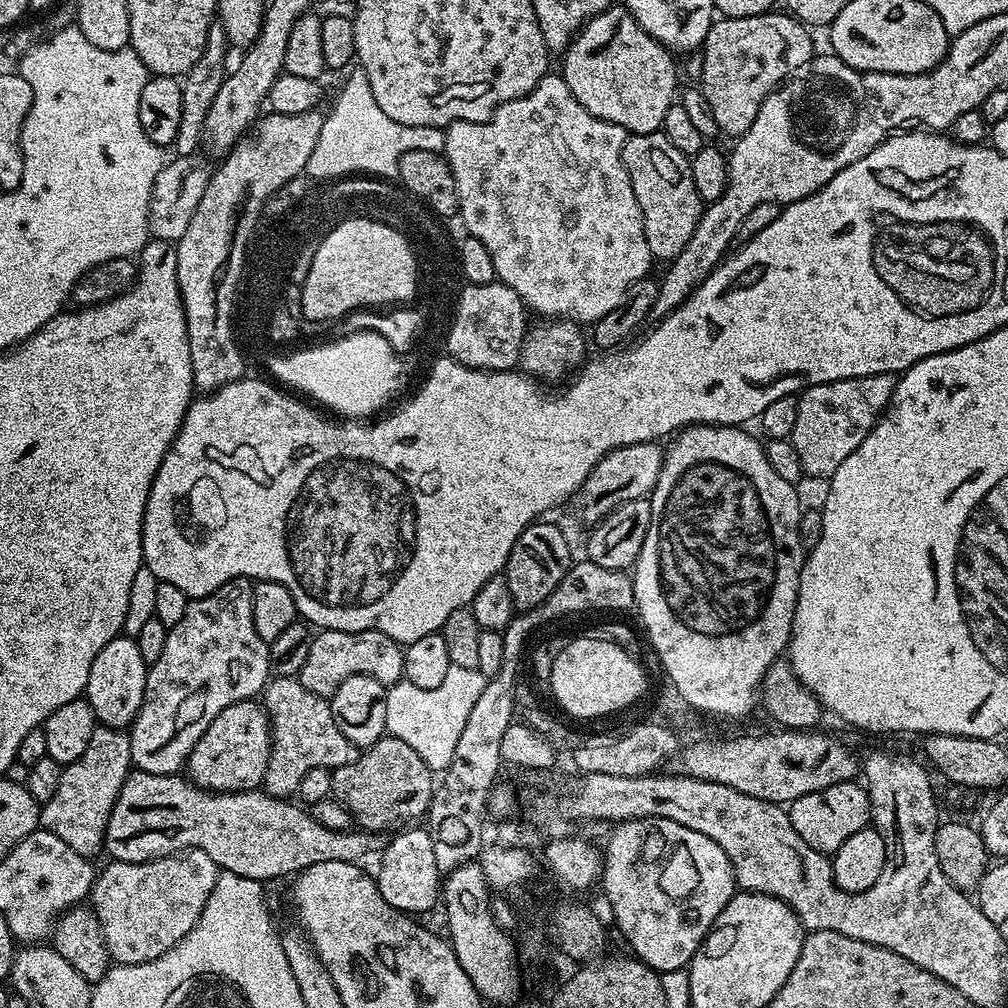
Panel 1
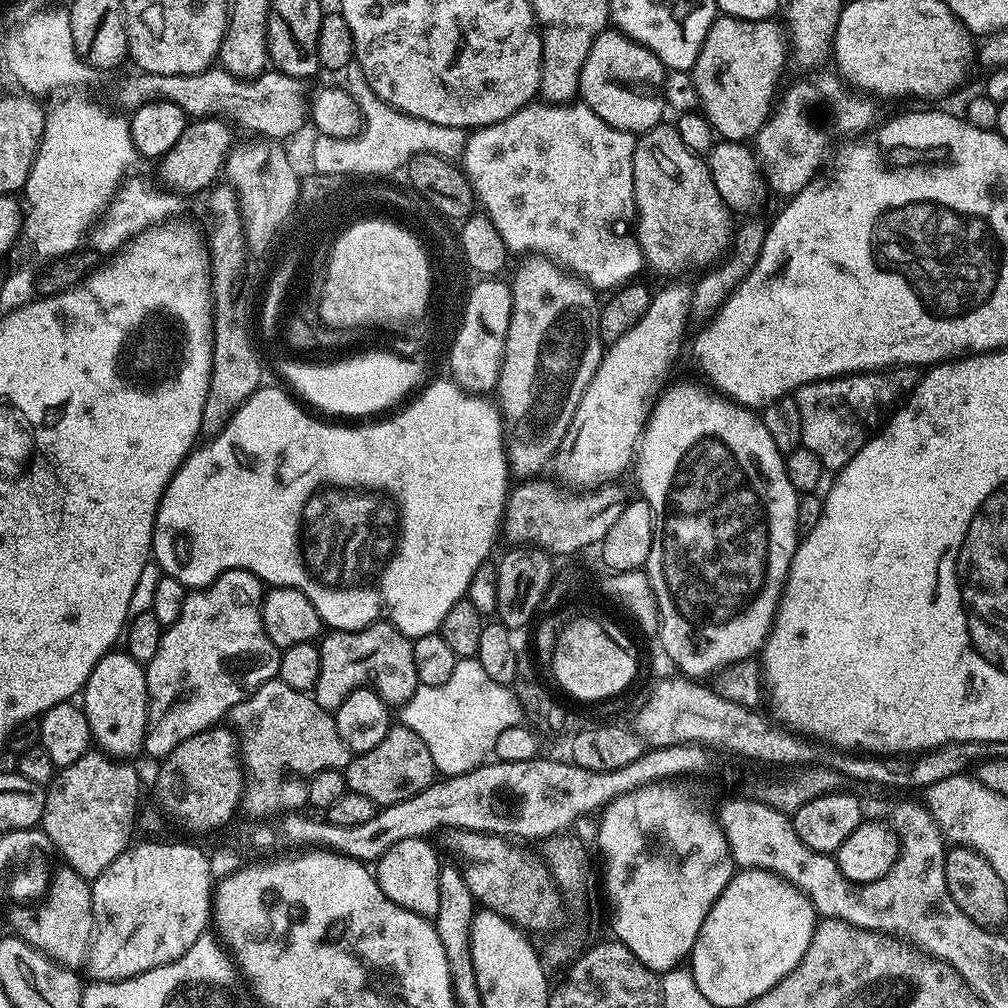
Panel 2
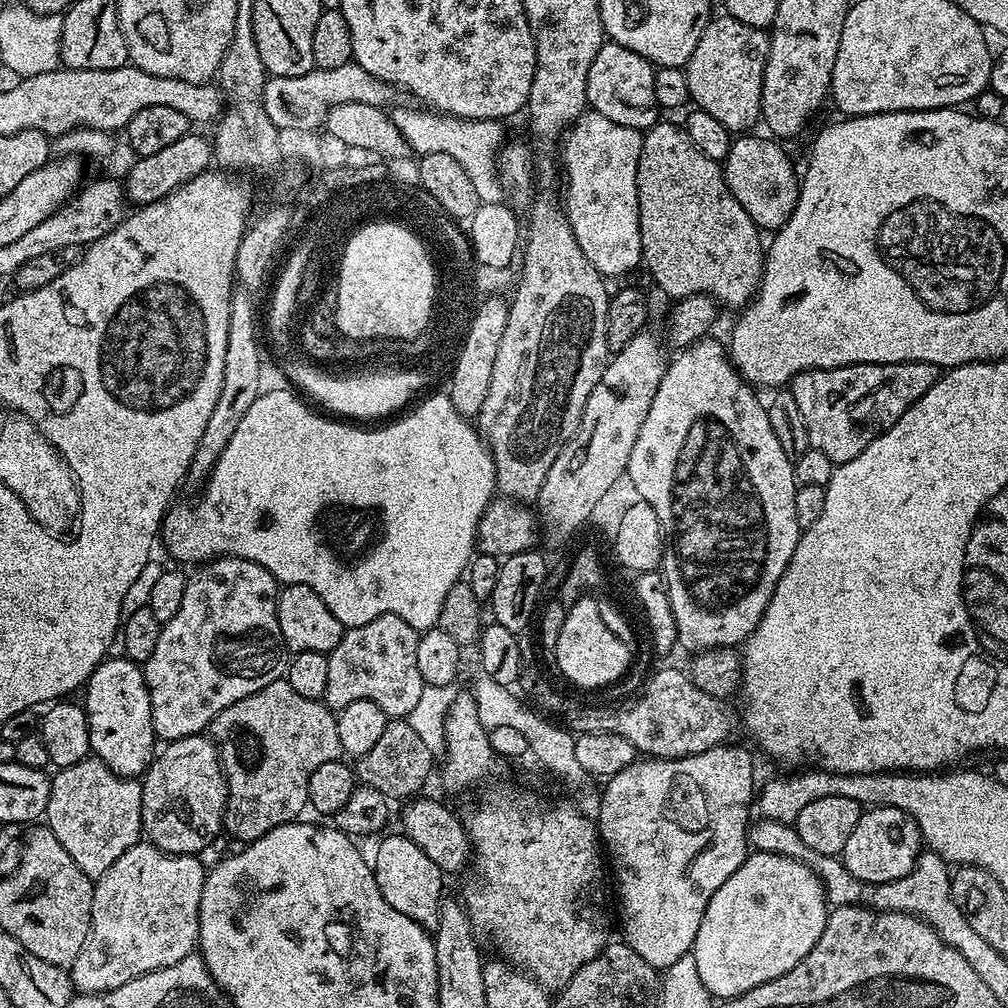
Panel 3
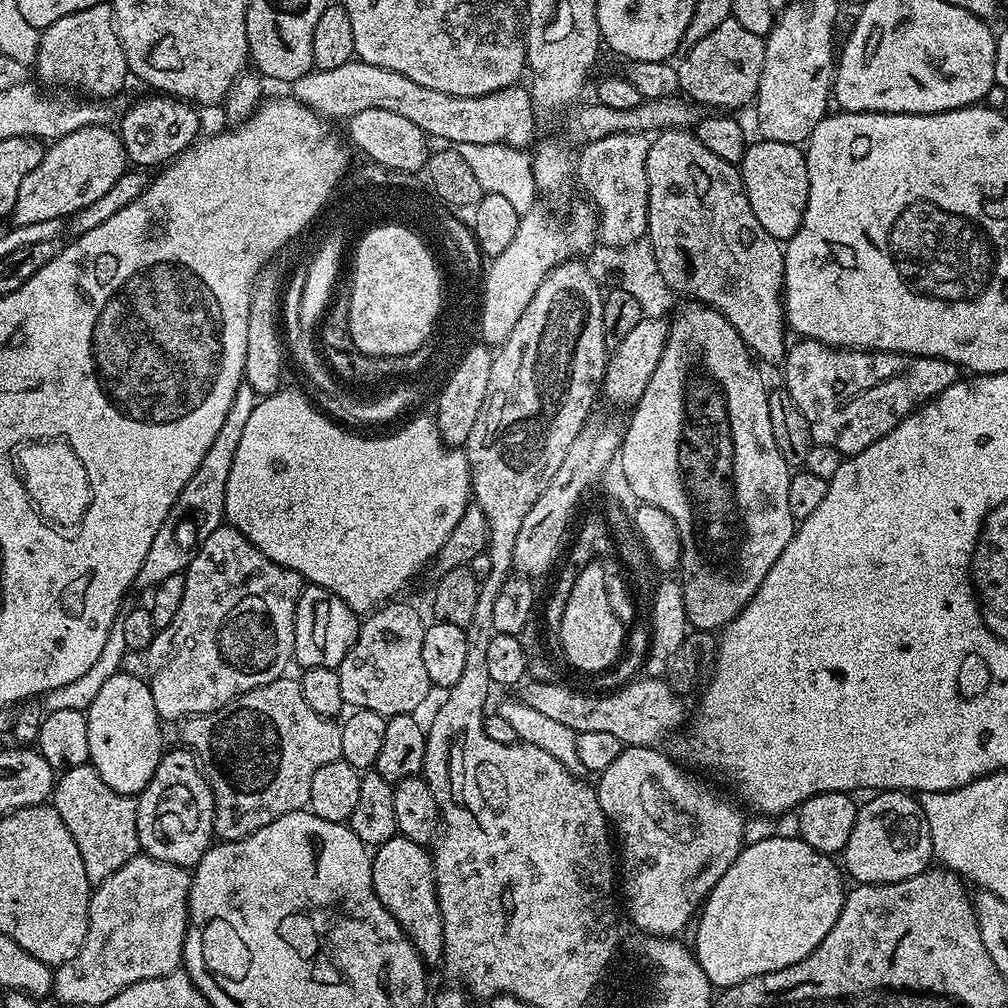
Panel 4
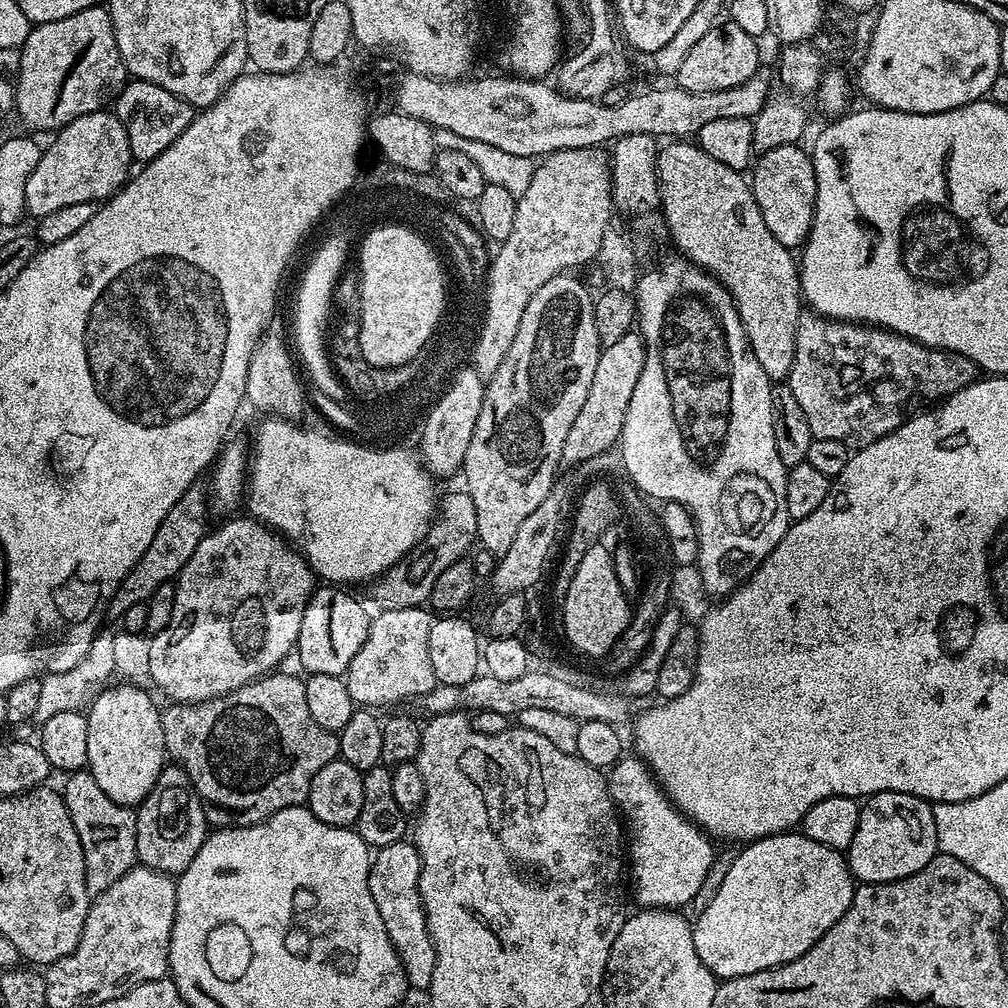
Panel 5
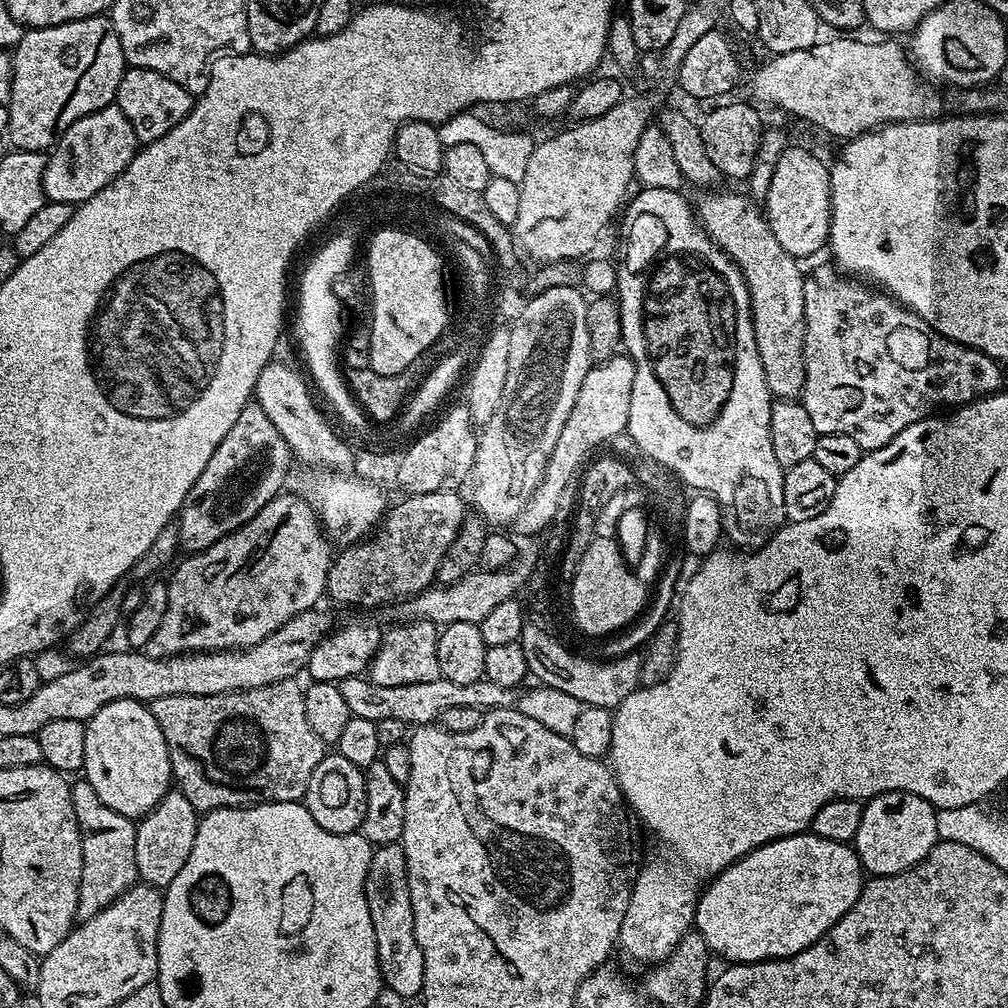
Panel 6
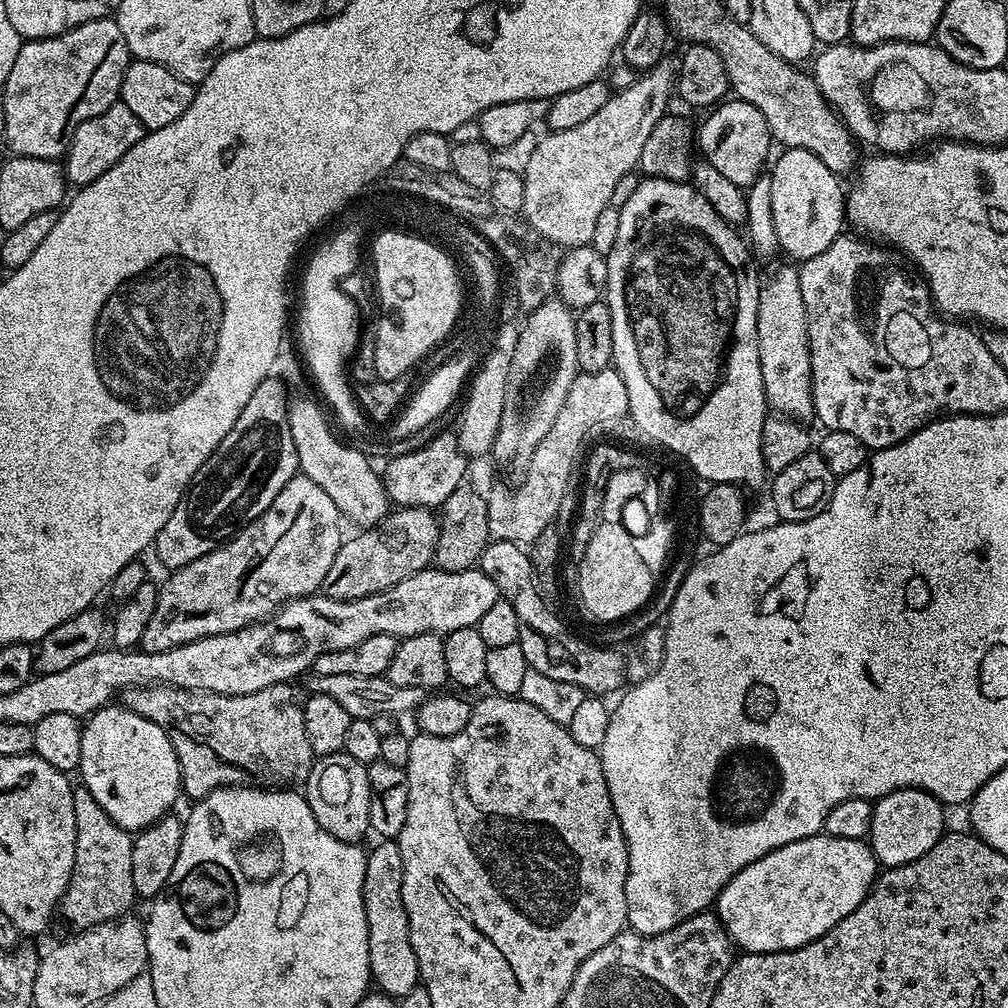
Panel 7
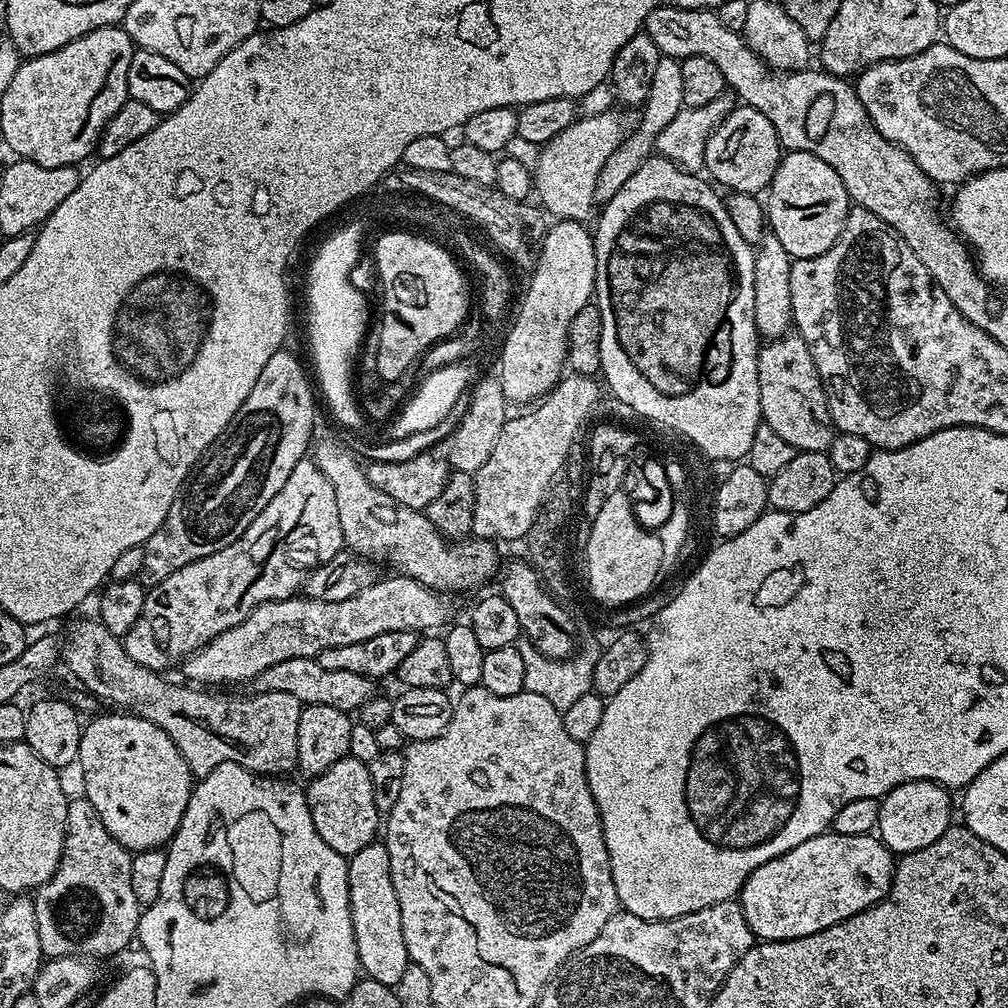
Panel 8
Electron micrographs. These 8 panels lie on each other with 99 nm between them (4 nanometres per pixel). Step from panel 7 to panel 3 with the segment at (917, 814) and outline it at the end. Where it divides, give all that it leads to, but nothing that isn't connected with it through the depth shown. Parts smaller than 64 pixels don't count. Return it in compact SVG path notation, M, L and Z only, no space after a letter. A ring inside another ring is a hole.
M872 806L861 811L858 826L854 826L850 838L846 838L842 859L846 870L850 870L855 880L860 880L863 884L881 884L894 882L910 874L921 851L922 837L916 819L900 808Z

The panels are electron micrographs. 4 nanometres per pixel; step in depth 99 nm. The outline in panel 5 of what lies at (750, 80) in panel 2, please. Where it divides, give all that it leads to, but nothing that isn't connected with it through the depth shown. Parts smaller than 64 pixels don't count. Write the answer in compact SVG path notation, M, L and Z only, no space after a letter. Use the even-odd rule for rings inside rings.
M732 20L717 22L691 47L682 61L682 66L678 67L674 77L675 83L687 92L713 92L742 86L742 82L761 71L760 48L756 44L759 44L757 37L746 34L746 30L734 26Z

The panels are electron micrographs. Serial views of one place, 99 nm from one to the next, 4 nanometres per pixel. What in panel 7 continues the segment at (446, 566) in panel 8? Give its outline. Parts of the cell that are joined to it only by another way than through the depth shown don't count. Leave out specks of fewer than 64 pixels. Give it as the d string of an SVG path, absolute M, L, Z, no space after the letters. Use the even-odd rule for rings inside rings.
M293 399L288 405L288 421L290 422L290 434L294 438L294 450L296 451L296 463L299 471L306 478L318 482L326 494L334 502L336 509L340 511L341 517L353 520L356 526L375 526L388 515L390 501L388 493L384 491L384 482L379 471L372 469L372 464L356 448L348 444L340 444L340 440L328 429L329 417L320 413L320 408L312 400Z

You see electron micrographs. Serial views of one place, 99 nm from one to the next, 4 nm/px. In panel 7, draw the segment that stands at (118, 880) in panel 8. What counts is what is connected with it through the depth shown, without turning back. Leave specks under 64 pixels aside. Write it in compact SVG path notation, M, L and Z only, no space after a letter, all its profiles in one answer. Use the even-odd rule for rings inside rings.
M76 786L72 789L72 797L74 798L74 822L76 823L76 853L74 854L74 870L72 877L68 883L68 888L64 892L58 905L59 915L64 915L66 923L76 932L84 932L88 928L96 928L100 924L105 924L107 920L119 920L121 916L129 915L133 911L132 903L138 900L136 891L134 890L134 877L130 874L130 858L132 857L132 841L133 837L122 826L118 826L114 822L114 818L110 818L110 814L106 814L106 810L102 810L102 806L98 806L98 802L94 798L94 794L90 794L90 790L83 786Z

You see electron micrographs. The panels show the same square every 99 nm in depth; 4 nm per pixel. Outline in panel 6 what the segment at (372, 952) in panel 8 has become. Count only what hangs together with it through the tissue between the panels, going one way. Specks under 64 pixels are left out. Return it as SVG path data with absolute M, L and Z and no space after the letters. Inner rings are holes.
M382 844L373 851L364 889L366 906L370 906L370 922L374 922L374 938L378 942L378 966L383 987L405 998L419 997L424 991L424 959L418 938L414 938L414 910L410 906L403 844Z

